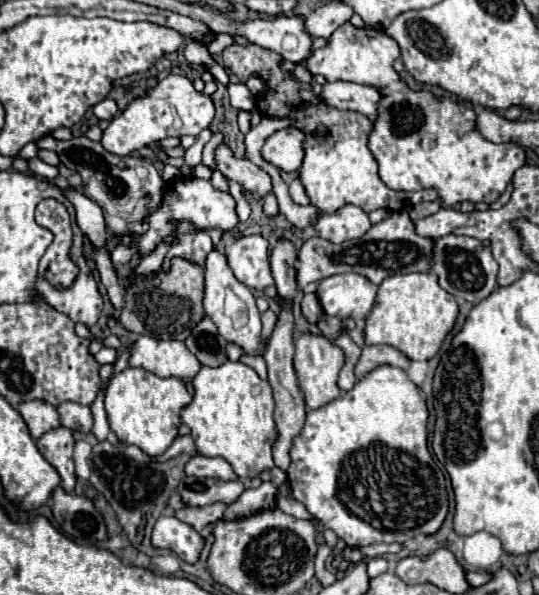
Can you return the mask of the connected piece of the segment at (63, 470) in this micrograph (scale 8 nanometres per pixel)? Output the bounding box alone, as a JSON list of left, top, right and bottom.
[36,426,76,494]

